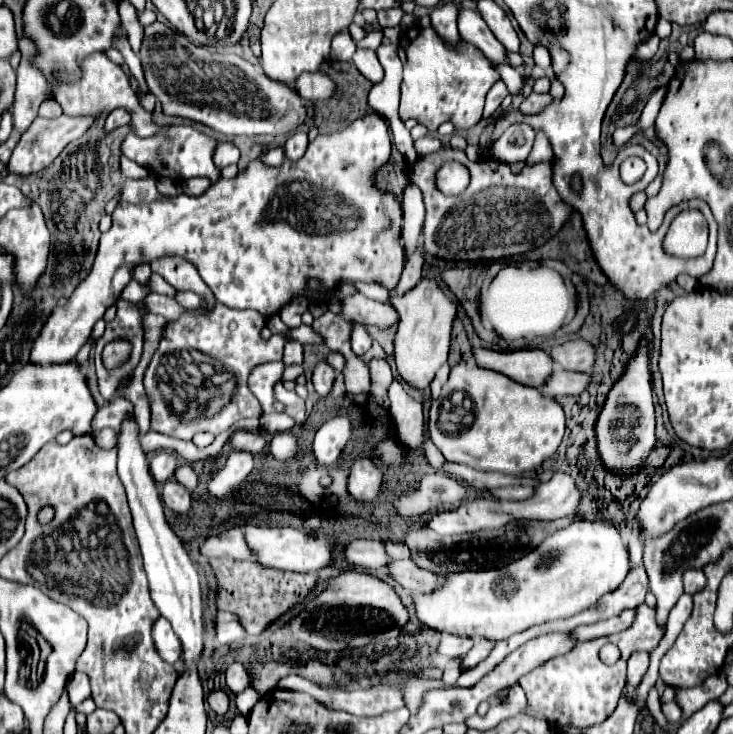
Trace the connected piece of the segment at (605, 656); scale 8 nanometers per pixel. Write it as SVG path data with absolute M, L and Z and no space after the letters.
M607 644L600 651L600 658L606 664L615 663L619 657L619 649L614 644Z

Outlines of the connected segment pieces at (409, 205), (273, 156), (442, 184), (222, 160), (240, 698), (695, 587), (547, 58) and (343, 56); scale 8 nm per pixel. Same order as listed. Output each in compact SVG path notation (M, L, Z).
M410 183L403 190L403 240L407 256L411 256L411 252L415 250L417 238L423 236L424 220L423 194L414 183Z
M277 146L277 148L271 148L267 154L263 154L263 156L261 156L261 160L263 160L265 164L275 164L275 166L279 166L279 164L285 160L283 148L281 148L281 146Z
M455 161L446 162L445 166L439 170L437 176L439 176L437 178L437 186L447 196L461 194L470 182L467 168Z
M219 142L217 150L215 150L215 164L219 168L225 168L229 164L235 164L239 160L239 148L231 142Z
M251 688L243 690L241 694L235 694L235 706L237 706L239 714L247 714L259 698L261 698L261 696L259 696L255 690L251 690Z
M687 570L685 572L685 594L697 594L699 590L703 590L703 586L707 586L707 576L703 574L703 570Z
M535 46L533 58L535 58L535 64L545 68L545 70L551 66L551 54L549 54L549 50L545 46Z
M347 30L339 32L335 38L333 38L333 44L331 44L331 58L335 60L341 60L341 62L349 62L351 56L355 54L355 42L351 38L351 34Z

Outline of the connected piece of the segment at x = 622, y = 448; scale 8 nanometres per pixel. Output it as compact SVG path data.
M641 342L637 356L627 364L623 376L609 390L607 402L595 424L599 440L599 456L607 462L607 466L619 470L619 474L627 474L627 470L629 472L637 470L645 462L649 450L655 446L655 412L653 412L651 374L647 368L645 346L647 342Z

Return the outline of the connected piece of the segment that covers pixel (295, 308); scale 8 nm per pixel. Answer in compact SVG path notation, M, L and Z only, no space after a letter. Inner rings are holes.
M291 302L283 312L281 312L281 320L289 326L289 328L297 328L301 326L301 314L307 310L309 302Z

